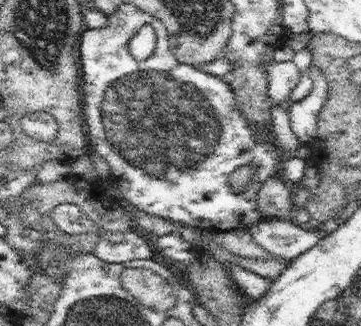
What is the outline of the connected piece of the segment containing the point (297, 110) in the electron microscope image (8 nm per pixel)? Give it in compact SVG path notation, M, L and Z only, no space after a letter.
M311 66L310 76L314 86L312 92L293 104L293 127L297 137L306 144L317 136L318 115L328 99L328 79L324 74Z

